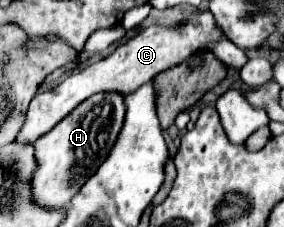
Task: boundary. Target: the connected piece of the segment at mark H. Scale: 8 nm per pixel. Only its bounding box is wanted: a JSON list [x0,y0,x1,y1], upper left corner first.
[32,92,124,208]

